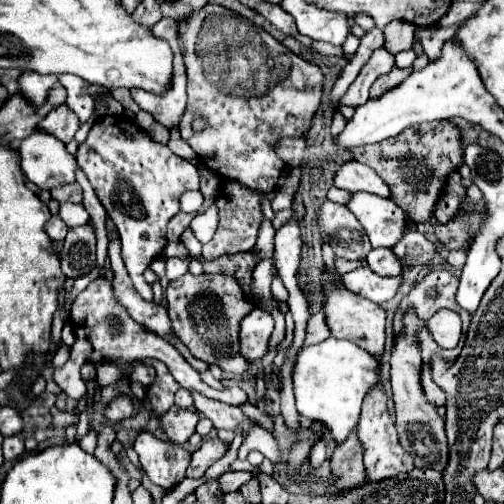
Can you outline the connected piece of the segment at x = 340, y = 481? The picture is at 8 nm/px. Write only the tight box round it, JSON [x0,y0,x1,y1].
[330,431,366,493]

